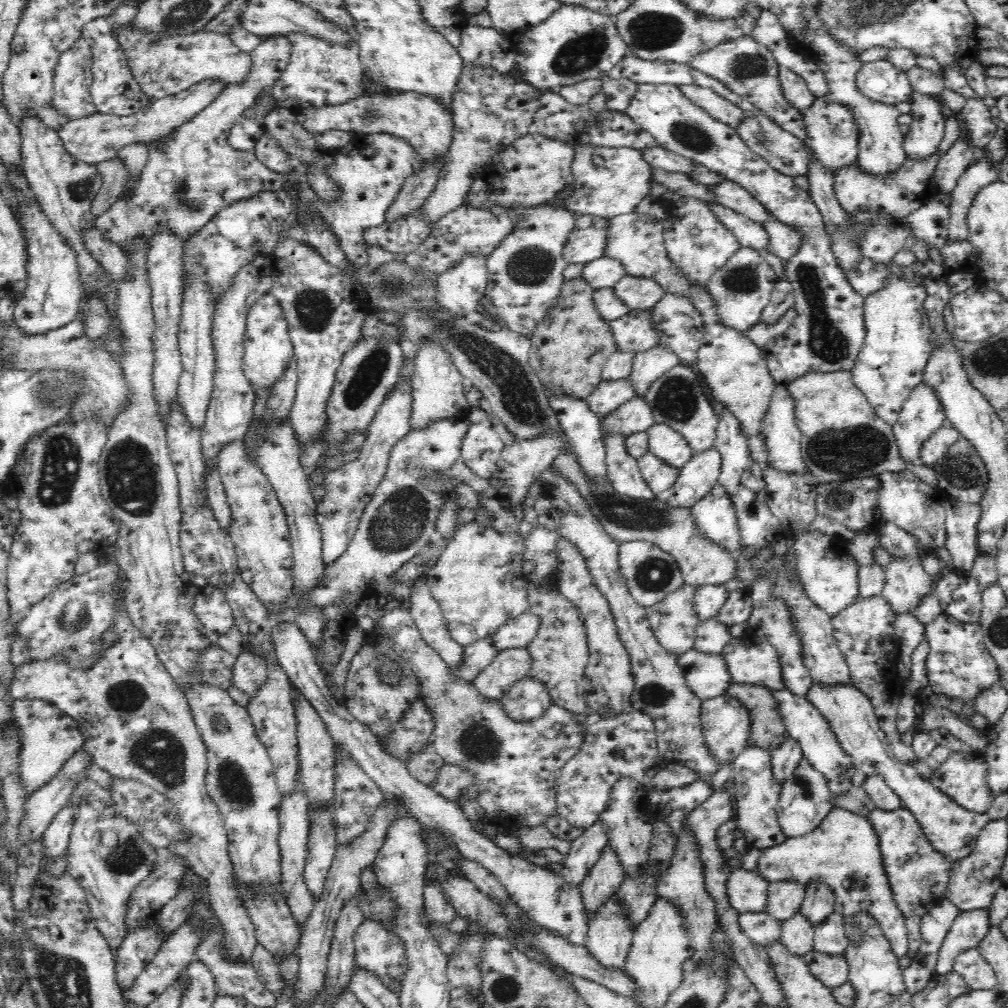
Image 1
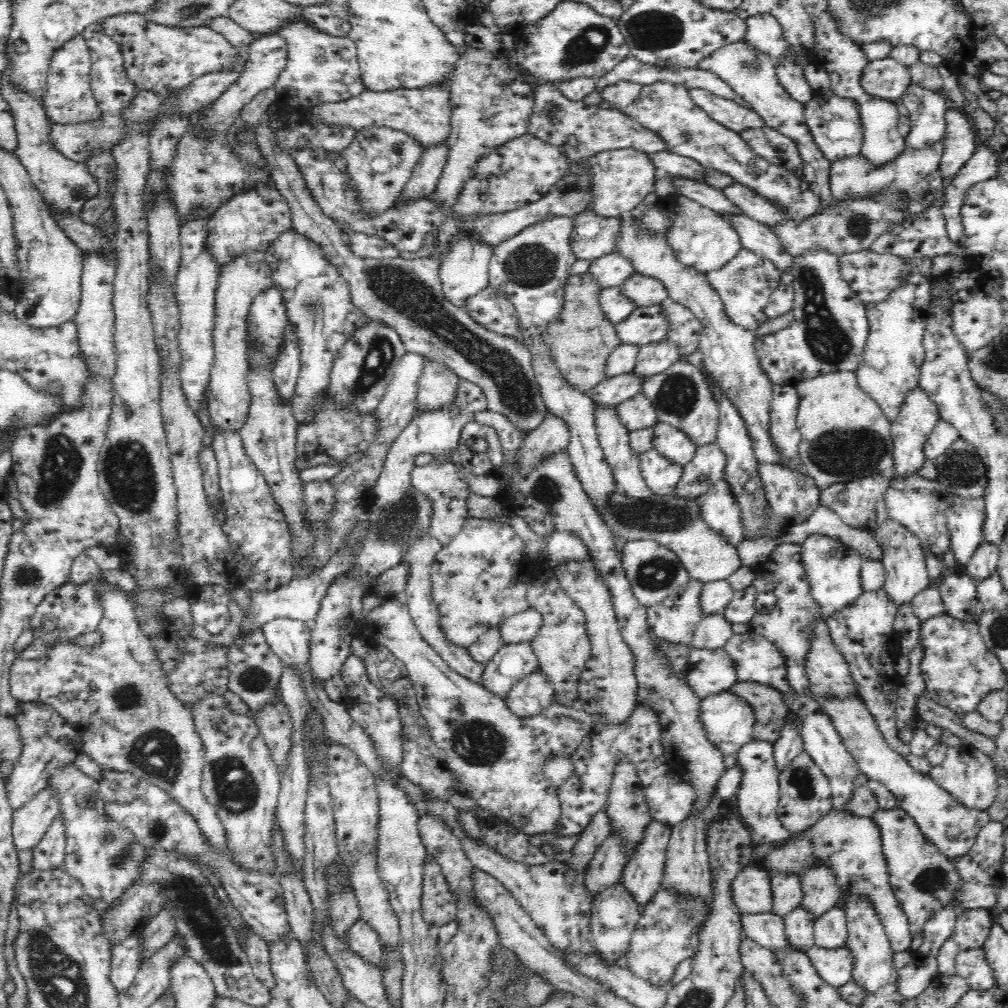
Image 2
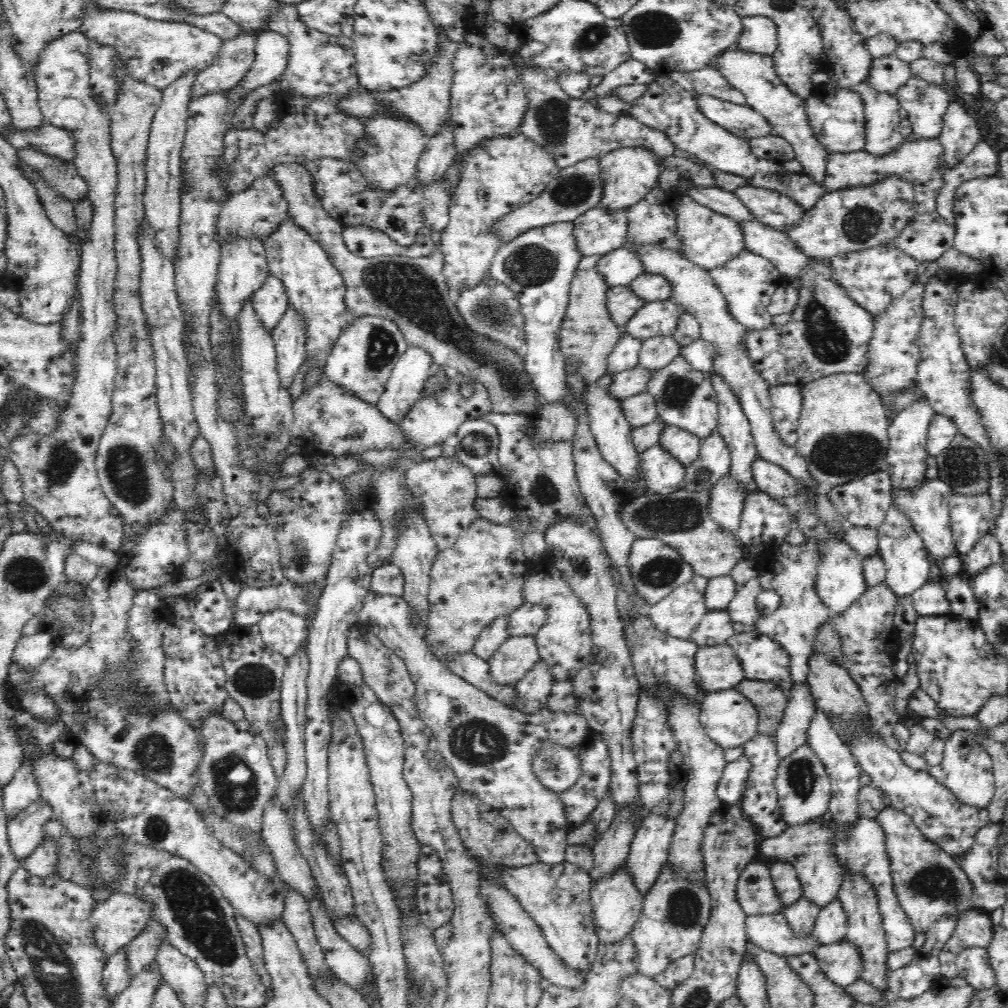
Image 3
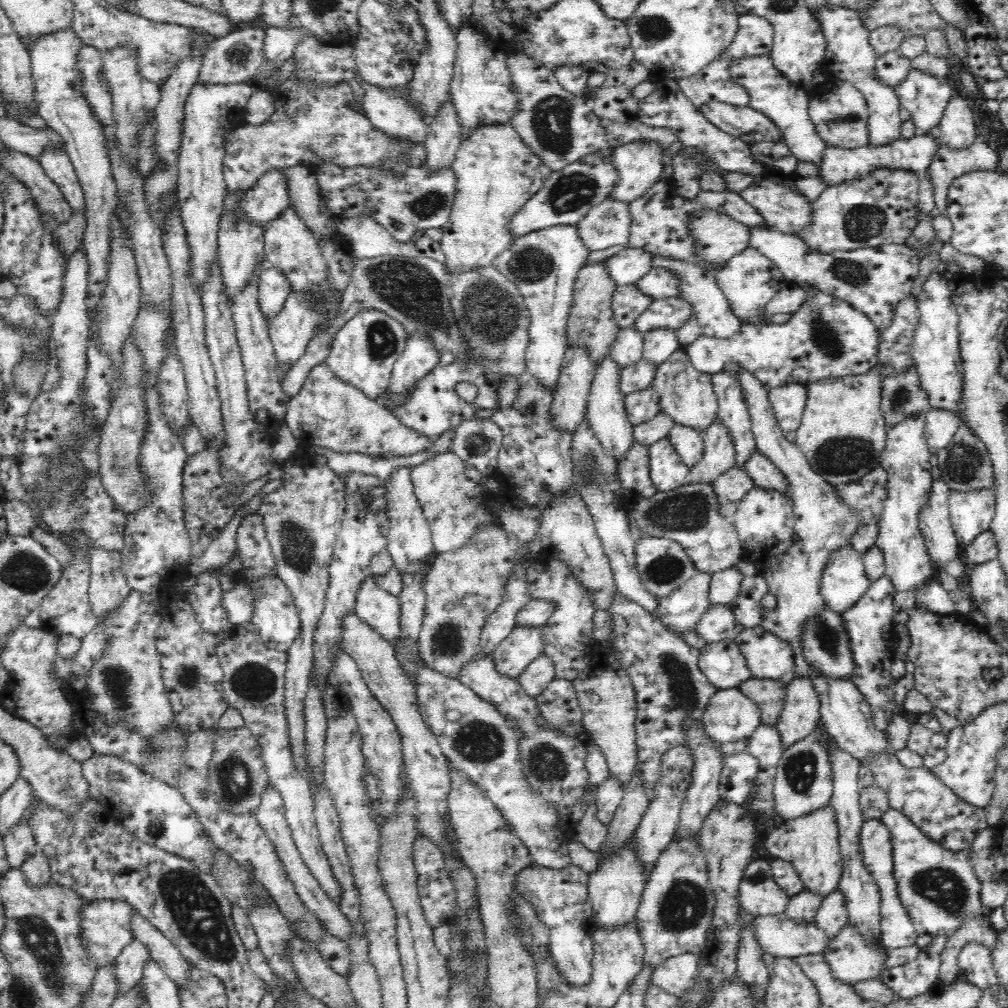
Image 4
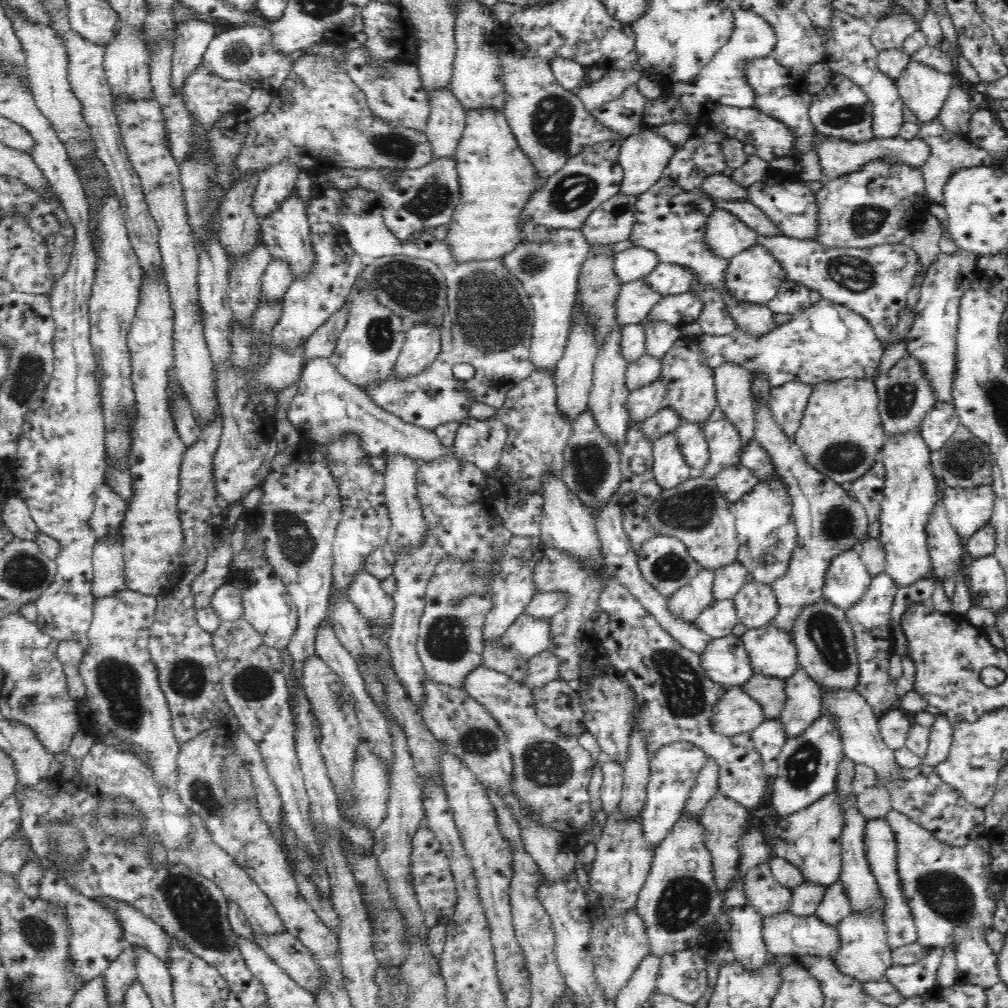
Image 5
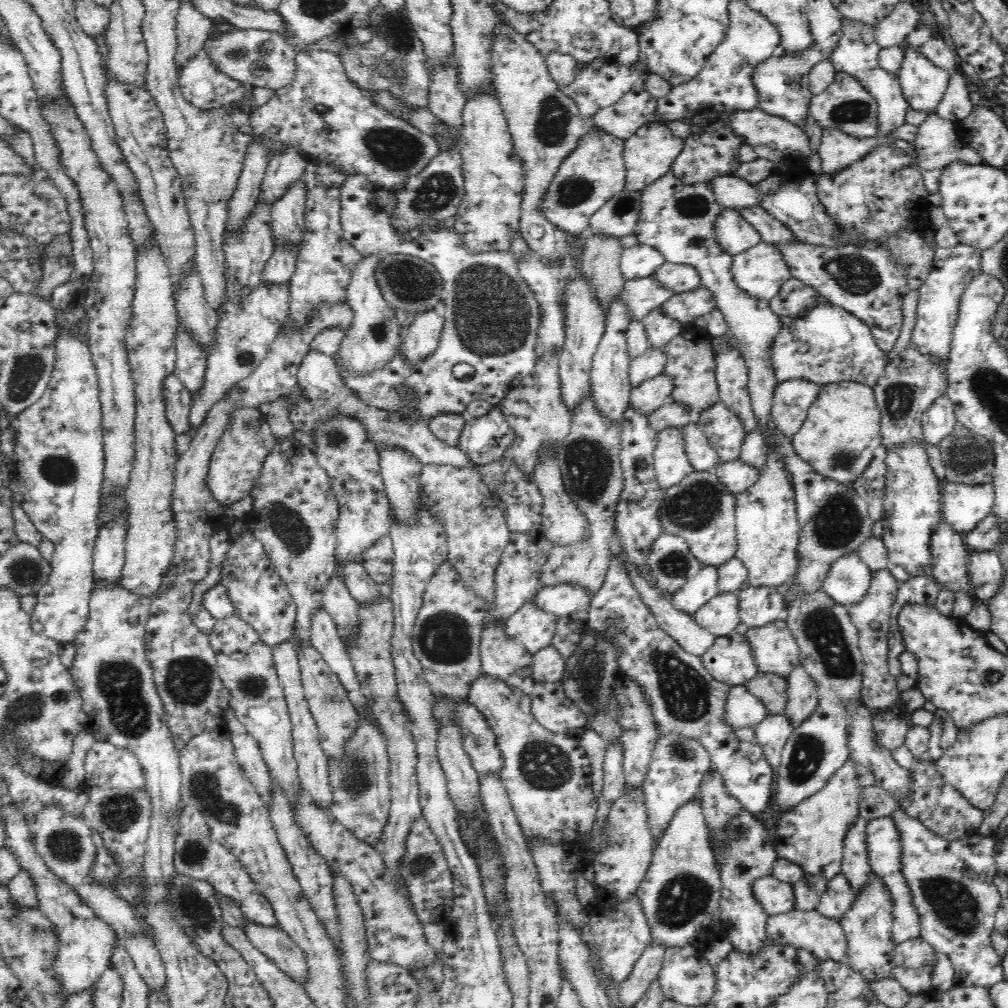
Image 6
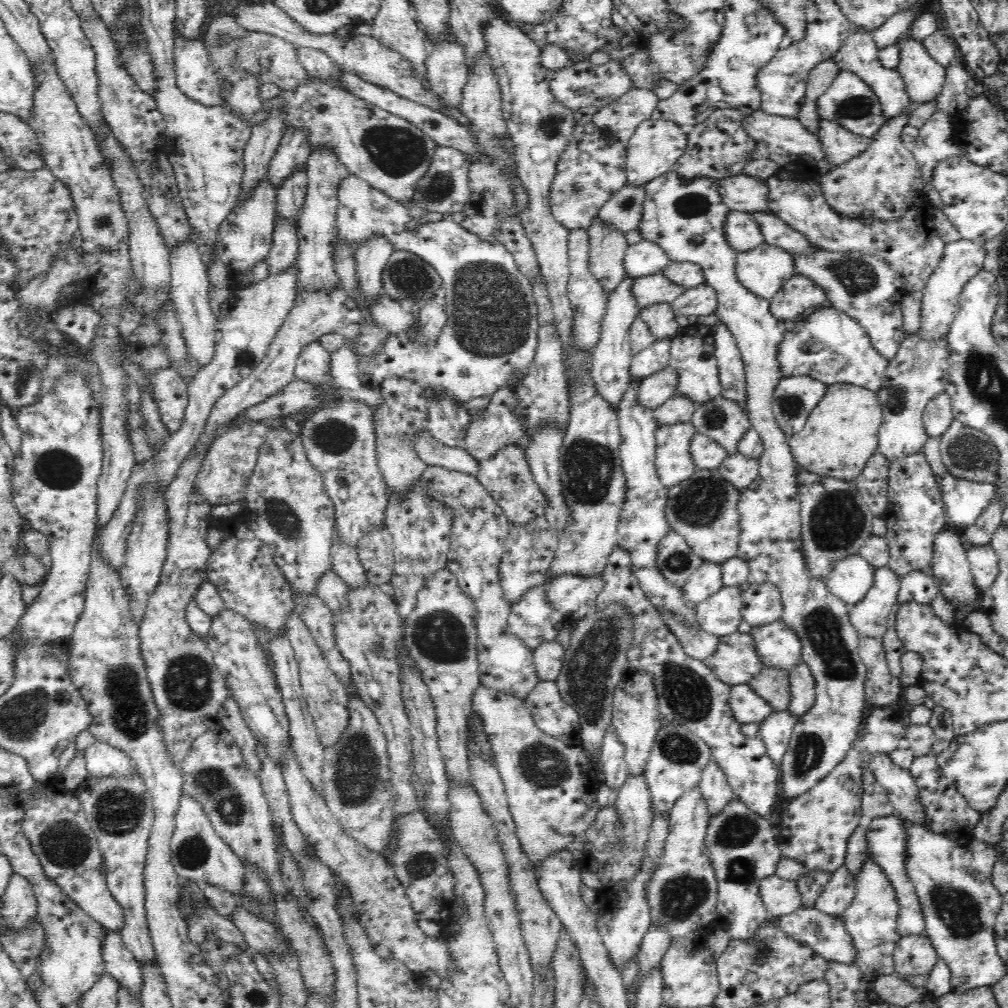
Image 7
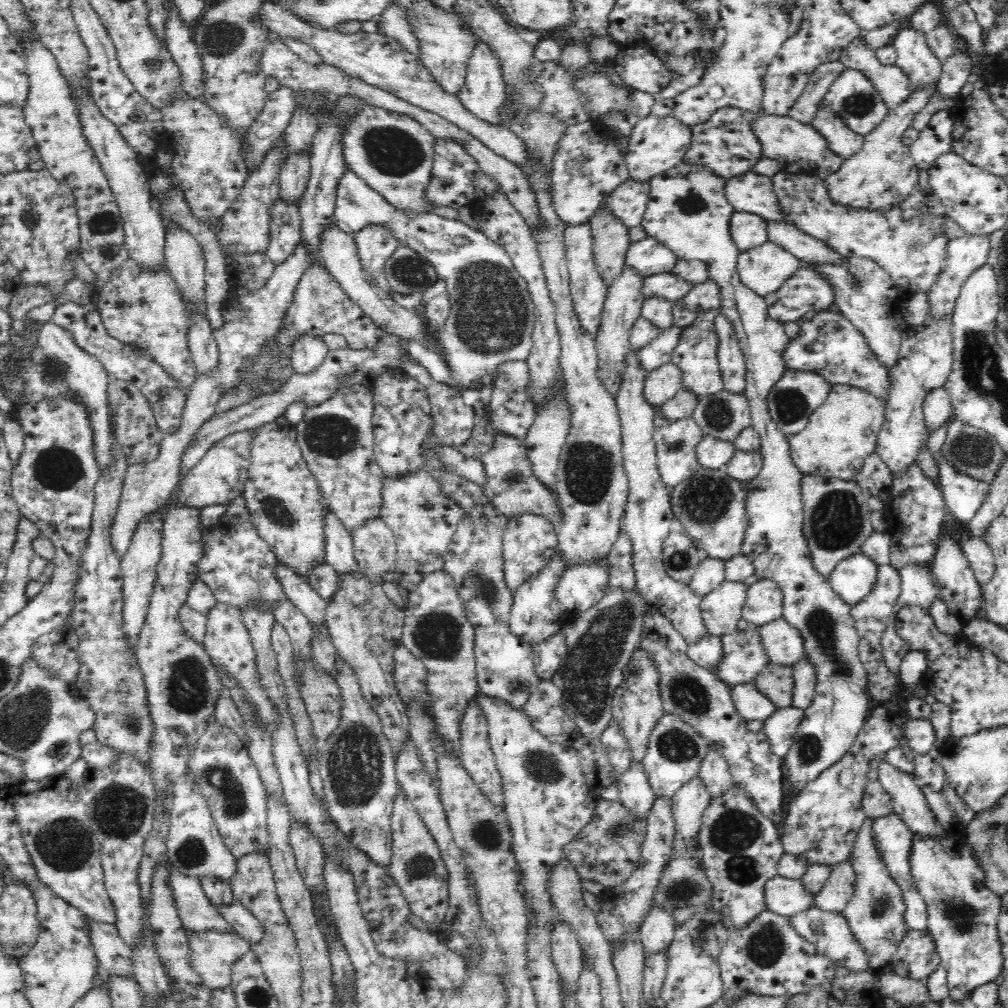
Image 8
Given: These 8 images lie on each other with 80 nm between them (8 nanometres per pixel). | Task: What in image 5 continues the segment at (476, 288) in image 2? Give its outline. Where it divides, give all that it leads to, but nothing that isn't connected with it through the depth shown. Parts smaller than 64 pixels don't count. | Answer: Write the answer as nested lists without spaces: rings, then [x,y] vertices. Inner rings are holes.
[[[480,106],[480,108],[468,108],[465,113],[466,126],[455,154],[461,198],[450,219],[450,230],[445,239],[456,260],[462,262],[505,257],[522,242],[519,224],[525,205],[537,190],[536,169],[530,157],[520,149],[502,111],[496,110],[493,106]]]

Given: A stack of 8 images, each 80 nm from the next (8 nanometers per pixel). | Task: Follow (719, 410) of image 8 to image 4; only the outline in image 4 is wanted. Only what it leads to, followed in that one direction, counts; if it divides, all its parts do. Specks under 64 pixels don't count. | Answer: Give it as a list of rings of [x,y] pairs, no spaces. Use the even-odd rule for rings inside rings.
[[[715,419],[709,428],[704,430],[704,458],[700,464],[691,469],[691,482],[712,482],[720,474],[736,466],[736,449],[734,439],[728,428],[720,419]]]

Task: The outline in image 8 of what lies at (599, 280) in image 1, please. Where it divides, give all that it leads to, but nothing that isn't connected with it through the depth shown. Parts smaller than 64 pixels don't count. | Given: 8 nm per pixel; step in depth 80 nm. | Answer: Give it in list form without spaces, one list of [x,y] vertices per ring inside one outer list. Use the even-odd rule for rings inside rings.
[[[647,236],[638,242],[631,242],[625,264],[634,267],[644,277],[663,272],[673,272],[678,257],[675,252],[663,242]]]

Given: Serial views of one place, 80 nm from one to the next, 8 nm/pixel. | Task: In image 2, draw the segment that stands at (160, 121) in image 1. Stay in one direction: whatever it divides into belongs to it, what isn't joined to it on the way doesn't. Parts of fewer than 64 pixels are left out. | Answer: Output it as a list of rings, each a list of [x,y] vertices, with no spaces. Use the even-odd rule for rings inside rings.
[[[248,45],[233,47],[237,50],[238,57],[232,67],[198,76],[194,82],[184,87],[177,100],[179,112],[189,116],[190,112],[198,111],[204,104],[214,102],[225,90],[228,90],[248,64],[251,47]],[[104,115],[96,122],[76,123],[76,124],[54,124],[50,126],[50,143],[56,151],[62,153],[66,158],[83,162],[90,156],[90,152],[97,150],[111,150],[112,144],[124,136],[126,125],[118,115]]]

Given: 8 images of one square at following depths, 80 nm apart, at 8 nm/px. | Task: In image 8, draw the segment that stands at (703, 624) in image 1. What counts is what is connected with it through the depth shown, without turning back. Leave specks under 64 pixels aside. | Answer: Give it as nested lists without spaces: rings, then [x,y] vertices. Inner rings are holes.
[[[724,580],[718,588],[703,596],[702,618],[710,635],[721,637],[737,629],[736,624],[743,617],[748,587],[743,581]]]

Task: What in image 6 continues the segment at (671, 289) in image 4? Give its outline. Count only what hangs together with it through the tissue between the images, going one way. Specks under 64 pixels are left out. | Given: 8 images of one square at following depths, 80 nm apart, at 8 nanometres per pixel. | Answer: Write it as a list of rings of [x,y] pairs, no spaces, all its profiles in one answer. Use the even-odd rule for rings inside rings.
[[[665,262],[654,275],[666,288],[676,293],[691,291],[701,285],[700,273],[696,267],[688,264]]]

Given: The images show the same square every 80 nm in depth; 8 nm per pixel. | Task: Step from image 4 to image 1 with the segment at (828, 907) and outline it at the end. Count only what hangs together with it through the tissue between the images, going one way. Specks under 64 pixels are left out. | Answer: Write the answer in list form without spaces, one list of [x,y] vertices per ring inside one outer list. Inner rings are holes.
[[[838,912],[828,916],[821,924],[815,927],[814,951],[828,955],[845,955],[849,939],[846,935],[845,918]]]

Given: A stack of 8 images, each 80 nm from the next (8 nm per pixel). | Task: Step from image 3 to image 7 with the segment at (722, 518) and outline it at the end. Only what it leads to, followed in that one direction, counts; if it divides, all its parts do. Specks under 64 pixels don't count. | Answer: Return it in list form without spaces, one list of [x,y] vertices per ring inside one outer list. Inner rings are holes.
[[[737,451],[737,454],[728,456],[718,470],[726,481],[743,490],[756,480],[759,468],[760,459],[750,459],[742,452]]]

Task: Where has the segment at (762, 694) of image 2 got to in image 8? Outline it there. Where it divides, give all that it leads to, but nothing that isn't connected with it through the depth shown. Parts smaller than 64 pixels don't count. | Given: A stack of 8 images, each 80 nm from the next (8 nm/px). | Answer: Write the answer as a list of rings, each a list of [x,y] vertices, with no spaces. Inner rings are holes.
[[[768,663],[753,681],[777,708],[793,706],[794,668],[787,664]]]

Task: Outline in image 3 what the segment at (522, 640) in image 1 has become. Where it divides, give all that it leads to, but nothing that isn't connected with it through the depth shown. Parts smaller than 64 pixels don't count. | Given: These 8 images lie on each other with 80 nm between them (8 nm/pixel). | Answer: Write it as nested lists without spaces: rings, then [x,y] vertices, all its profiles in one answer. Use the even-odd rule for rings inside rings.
[[[525,602],[509,616],[508,630],[511,636],[536,634],[546,622],[548,609],[539,604]]]

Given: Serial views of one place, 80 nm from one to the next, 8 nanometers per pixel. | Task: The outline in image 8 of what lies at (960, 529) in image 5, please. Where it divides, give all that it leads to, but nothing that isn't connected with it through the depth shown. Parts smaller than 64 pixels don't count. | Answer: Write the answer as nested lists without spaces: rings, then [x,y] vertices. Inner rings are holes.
[[[938,450],[937,453],[940,474],[938,485],[945,498],[945,506],[954,517],[967,524],[988,496],[989,484],[956,470],[946,461],[943,450]]]

